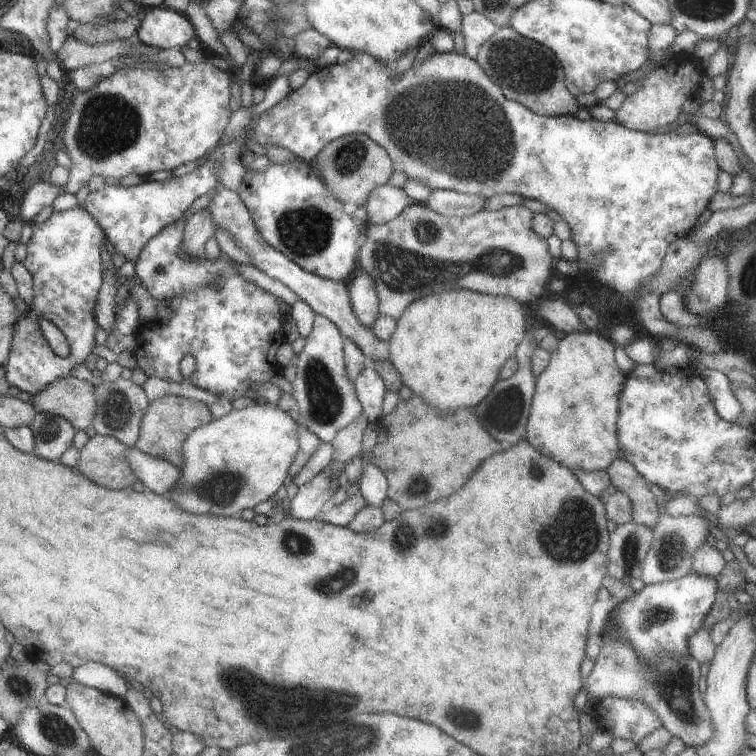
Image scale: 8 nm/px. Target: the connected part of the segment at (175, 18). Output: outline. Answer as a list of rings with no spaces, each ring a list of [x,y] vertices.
[[[163,6],[150,7],[136,28],[136,40],[159,51],[187,45],[194,30],[186,16]]]

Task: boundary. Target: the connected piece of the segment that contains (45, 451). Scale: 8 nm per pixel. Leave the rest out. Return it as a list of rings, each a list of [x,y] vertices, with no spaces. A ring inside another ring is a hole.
[[[39,411],[33,415],[29,428],[33,433],[33,456],[57,463],[59,456],[72,446],[76,430],[60,416]]]

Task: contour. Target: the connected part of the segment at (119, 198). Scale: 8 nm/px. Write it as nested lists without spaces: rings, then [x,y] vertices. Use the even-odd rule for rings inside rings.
[[[202,160],[191,172],[170,177],[164,181],[149,181],[124,188],[118,184],[101,186],[99,190],[88,192],[83,209],[93,215],[103,234],[114,248],[115,254],[123,260],[135,262],[148,240],[168,224],[174,223],[189,209],[191,202],[218,184],[216,166]]]

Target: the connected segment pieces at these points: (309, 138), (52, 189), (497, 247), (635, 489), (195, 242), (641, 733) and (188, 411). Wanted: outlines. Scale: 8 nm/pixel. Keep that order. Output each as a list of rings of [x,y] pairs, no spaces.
[[[454,50],[449,52],[435,51],[435,54],[431,54],[423,62],[412,64],[409,70],[403,72],[403,76],[399,75],[399,78],[395,78],[391,69],[388,69],[382,61],[378,61],[365,53],[352,53],[351,58],[342,64],[333,63],[323,68],[314,68],[309,73],[307,80],[299,88],[290,90],[287,96],[279,100],[274,106],[271,106],[269,110],[252,117],[251,128],[249,128],[249,132],[247,132],[242,140],[238,150],[241,152],[241,155],[250,151],[247,149],[247,145],[251,142],[259,144],[262,148],[277,145],[292,152],[299,160],[311,163],[311,160],[319,152],[319,149],[325,146],[325,143],[338,136],[349,133],[368,136],[369,140],[378,144],[389,155],[393,170],[403,172],[408,179],[418,180],[431,190],[451,189],[460,193],[479,195],[484,199],[493,195],[507,193],[546,204],[555,212],[558,212],[560,218],[568,224],[570,228],[570,239],[577,245],[578,260],[587,260],[590,256],[597,256],[599,258],[599,268],[593,270],[595,276],[603,284],[607,284],[609,288],[613,288],[612,291],[617,292],[619,296],[627,296],[629,300],[633,300],[632,308],[634,309],[635,318],[649,334],[660,336],[661,339],[680,341],[689,348],[695,348],[700,353],[705,353],[706,355],[714,355],[723,351],[713,328],[699,325],[695,327],[678,327],[675,324],[667,322],[661,316],[661,313],[659,313],[657,302],[659,296],[655,293],[635,294],[640,288],[643,278],[648,278],[659,268],[667,245],[672,240],[685,237],[689,234],[691,228],[697,224],[697,219],[701,211],[707,206],[707,202],[709,202],[711,196],[716,192],[716,180],[720,168],[714,159],[712,140],[705,134],[699,133],[698,130],[686,135],[675,134],[670,127],[663,128],[661,131],[657,130],[646,133],[643,131],[629,130],[617,124],[614,120],[604,123],[592,118],[589,120],[578,119],[575,118],[575,115],[546,117],[545,115],[535,114],[527,110],[522,104],[504,97],[502,90],[479,68],[475,59],[470,59],[464,54],[456,54]]]
[[[49,181],[34,182],[21,198],[19,204],[18,218],[25,223],[31,223],[31,218],[35,216],[45,206],[50,204],[64,192],[62,186],[55,186]]]
[[[409,203],[389,222],[365,227],[365,241],[358,248],[356,256],[356,263],[359,264],[357,269],[366,272],[374,282],[378,314],[392,319],[398,319],[405,307],[420,296],[436,290],[449,291],[451,288],[499,295],[524,305],[533,300],[537,302],[549,294],[549,280],[567,280],[567,277],[554,268],[555,260],[547,251],[545,239],[531,230],[533,216],[535,213],[524,204],[492,211],[483,209],[469,216],[454,217],[437,214],[424,203]]]
[[[618,457],[604,472],[613,488],[628,496],[631,507],[630,520],[652,530],[658,514],[662,511],[662,506],[653,497],[646,480],[637,474],[628,460]]]
[[[201,208],[192,212],[184,221],[183,238],[181,246],[184,253],[192,257],[203,257],[203,244],[209,237],[214,236],[214,224],[208,208]]]
[[[604,696],[596,699],[595,706],[590,715],[597,721],[601,730],[609,730],[613,738],[627,739],[637,744],[646,734],[662,726],[662,720],[648,709],[641,699],[628,700],[628,698]]]
[[[175,395],[159,397],[151,401],[144,410],[134,447],[141,452],[162,458],[179,467],[182,464],[180,446],[183,439],[194,428],[207,424],[212,420],[208,406],[200,401]]]

